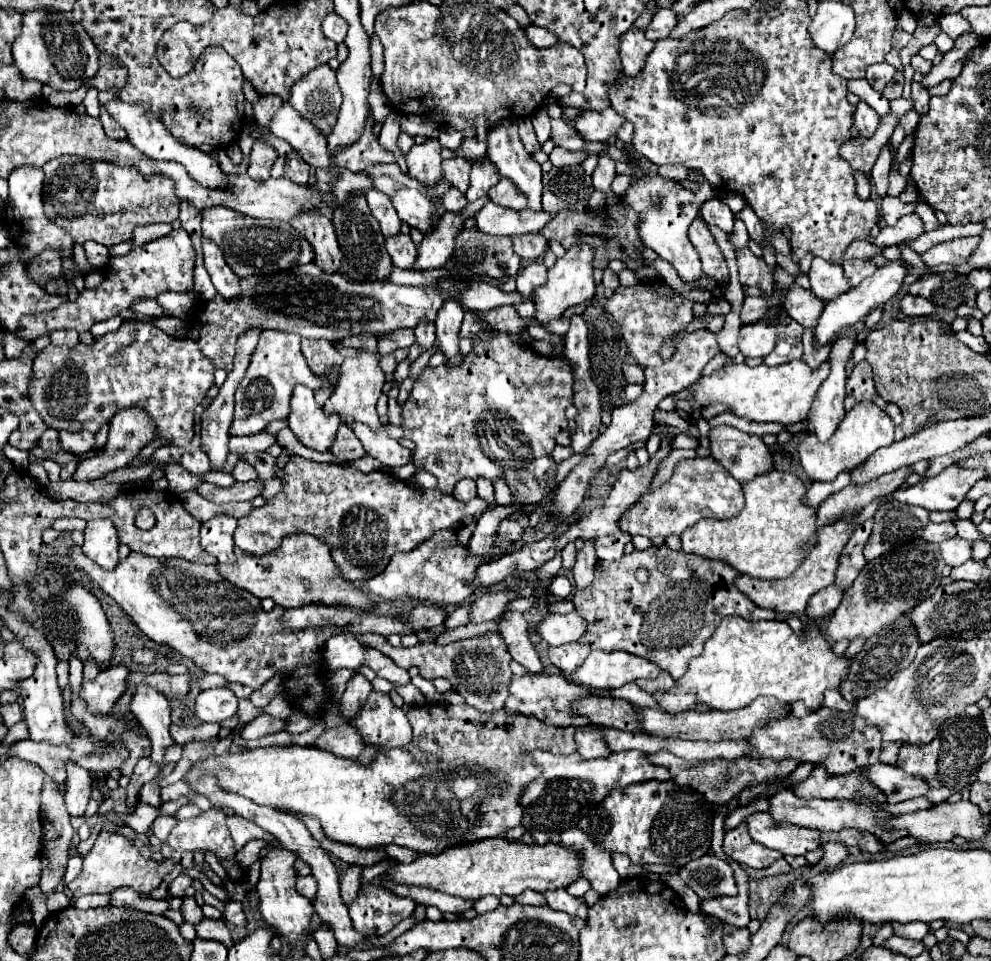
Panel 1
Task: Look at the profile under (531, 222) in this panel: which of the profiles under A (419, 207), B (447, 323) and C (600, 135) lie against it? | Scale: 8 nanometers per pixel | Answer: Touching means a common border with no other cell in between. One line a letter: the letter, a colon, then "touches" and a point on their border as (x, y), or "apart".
A: apart
B: apart
C: apart

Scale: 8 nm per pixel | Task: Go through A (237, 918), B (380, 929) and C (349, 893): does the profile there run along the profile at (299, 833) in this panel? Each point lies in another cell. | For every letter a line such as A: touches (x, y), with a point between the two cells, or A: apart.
A: apart
B: touches (352, 923)
C: touches (339, 891)

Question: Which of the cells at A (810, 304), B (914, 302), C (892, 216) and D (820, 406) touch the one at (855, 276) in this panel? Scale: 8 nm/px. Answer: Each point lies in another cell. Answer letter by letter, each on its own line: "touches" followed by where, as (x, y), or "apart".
A: apart
B: apart
C: apart
D: apart

